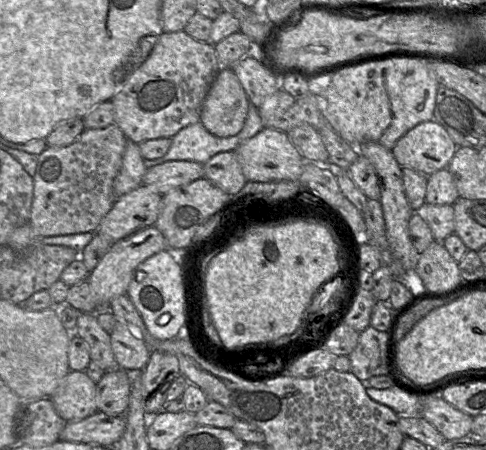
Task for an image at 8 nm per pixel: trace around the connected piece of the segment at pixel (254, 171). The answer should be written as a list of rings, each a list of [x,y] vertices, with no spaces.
[[[263,128],[234,151],[247,182],[300,181],[305,160],[286,132]]]

